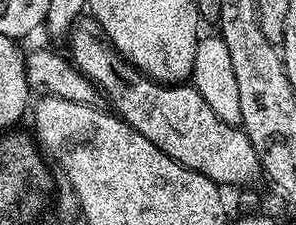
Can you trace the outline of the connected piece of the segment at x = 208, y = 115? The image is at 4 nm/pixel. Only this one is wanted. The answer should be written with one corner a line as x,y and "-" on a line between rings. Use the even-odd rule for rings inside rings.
92,19
78,21
67,38
67,44
73,48
73,64
87,75
87,79
97,84
104,100
113,104
110,105
112,112
139,131
139,135
151,139
159,151
171,155
171,159
183,167
207,175
207,179
219,187
253,187
257,180
262,180
261,160
255,147
251,147
251,139
247,139
245,130
219,119
219,115
211,111
207,99
203,99
192,84
161,85
146,77
117,54

